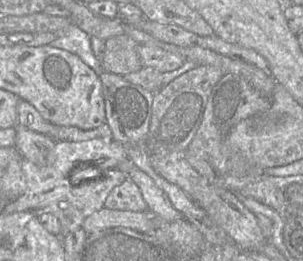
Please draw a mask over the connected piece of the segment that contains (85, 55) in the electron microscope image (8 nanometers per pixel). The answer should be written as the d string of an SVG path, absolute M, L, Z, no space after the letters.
M71 23L64 34L53 40L50 45L77 55L98 76L104 71L93 52L91 36L74 23Z

